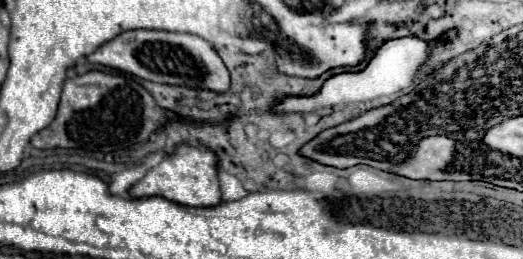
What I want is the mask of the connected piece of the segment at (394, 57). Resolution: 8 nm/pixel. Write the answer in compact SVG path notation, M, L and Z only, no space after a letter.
M404 36L404 38L386 40L382 46L378 46L374 56L364 66L364 70L334 74L322 84L322 88L316 94L286 96L273 106L273 111L278 114L314 112L324 106L334 106L338 102L362 102L362 100L372 100L372 98L386 96L386 94L402 92L412 86L414 76L426 64L428 58L430 58L430 42L428 40L422 40L418 36Z

